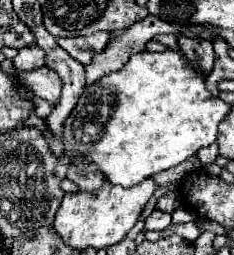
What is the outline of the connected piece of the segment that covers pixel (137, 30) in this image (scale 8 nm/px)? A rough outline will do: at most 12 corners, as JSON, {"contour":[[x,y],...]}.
{"contour":[[144,17],[108,49],[86,65],[92,85],[120,69],[132,53],[158,33],[178,33],[180,27],[160,17]]}

